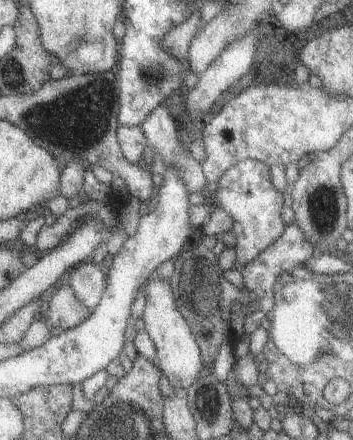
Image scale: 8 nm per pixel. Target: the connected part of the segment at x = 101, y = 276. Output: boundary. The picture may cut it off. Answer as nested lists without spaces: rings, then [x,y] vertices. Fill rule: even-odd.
[[[80,263],[69,269],[69,285],[72,287],[76,298],[94,310],[106,290],[106,274],[94,263]]]

